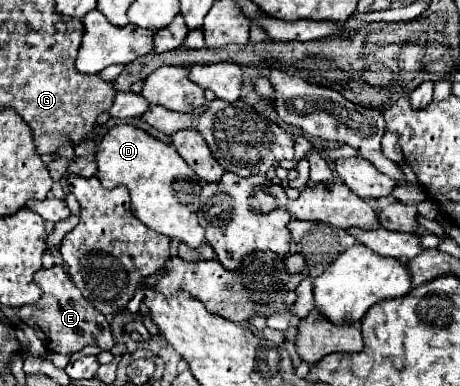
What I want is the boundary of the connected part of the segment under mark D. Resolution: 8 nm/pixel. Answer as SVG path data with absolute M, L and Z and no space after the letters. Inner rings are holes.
M119 124L109 128L97 150L97 178L105 188L125 184L131 192L131 212L151 230L177 238L191 248L197 248L205 240L205 228L199 224L197 212L191 204L183 204L177 196L177 182L181 182L181 170L189 170L189 164L173 150L171 144L161 142L145 130ZM169 204L173 208L169 208ZM173 210L173 212L169 212Z

